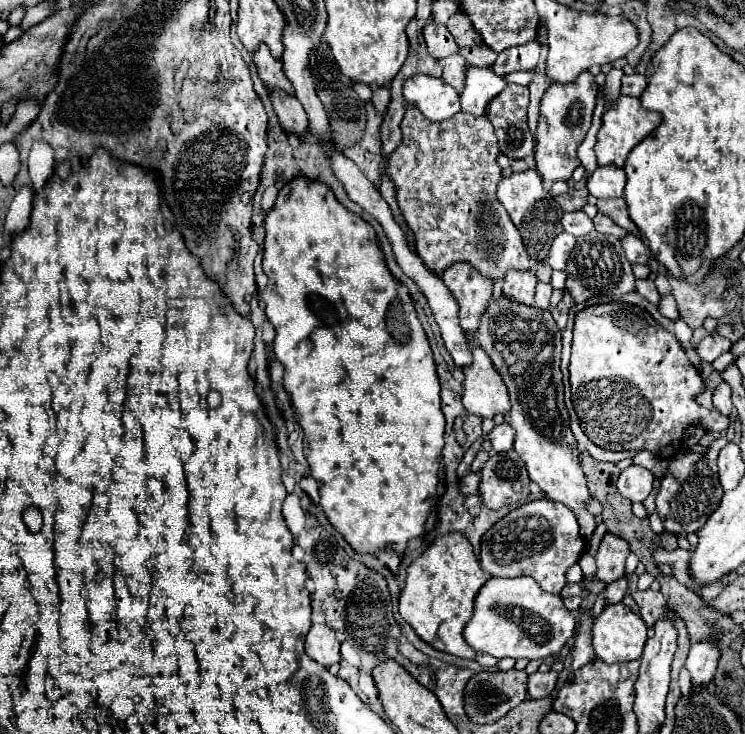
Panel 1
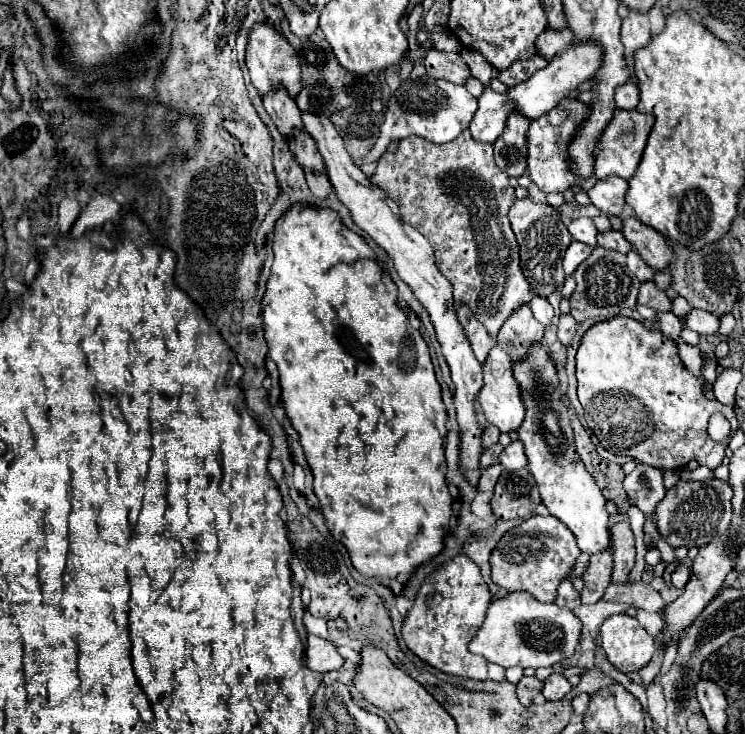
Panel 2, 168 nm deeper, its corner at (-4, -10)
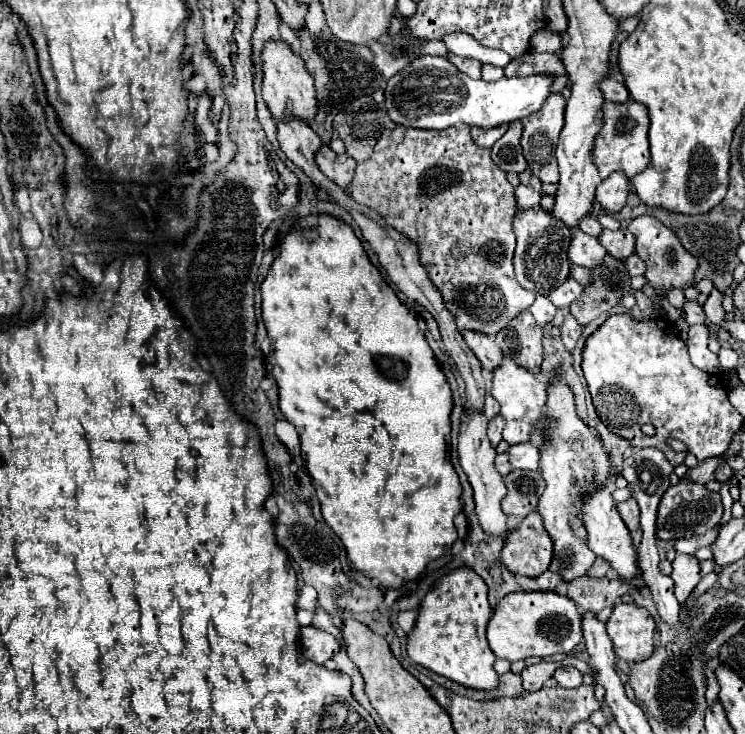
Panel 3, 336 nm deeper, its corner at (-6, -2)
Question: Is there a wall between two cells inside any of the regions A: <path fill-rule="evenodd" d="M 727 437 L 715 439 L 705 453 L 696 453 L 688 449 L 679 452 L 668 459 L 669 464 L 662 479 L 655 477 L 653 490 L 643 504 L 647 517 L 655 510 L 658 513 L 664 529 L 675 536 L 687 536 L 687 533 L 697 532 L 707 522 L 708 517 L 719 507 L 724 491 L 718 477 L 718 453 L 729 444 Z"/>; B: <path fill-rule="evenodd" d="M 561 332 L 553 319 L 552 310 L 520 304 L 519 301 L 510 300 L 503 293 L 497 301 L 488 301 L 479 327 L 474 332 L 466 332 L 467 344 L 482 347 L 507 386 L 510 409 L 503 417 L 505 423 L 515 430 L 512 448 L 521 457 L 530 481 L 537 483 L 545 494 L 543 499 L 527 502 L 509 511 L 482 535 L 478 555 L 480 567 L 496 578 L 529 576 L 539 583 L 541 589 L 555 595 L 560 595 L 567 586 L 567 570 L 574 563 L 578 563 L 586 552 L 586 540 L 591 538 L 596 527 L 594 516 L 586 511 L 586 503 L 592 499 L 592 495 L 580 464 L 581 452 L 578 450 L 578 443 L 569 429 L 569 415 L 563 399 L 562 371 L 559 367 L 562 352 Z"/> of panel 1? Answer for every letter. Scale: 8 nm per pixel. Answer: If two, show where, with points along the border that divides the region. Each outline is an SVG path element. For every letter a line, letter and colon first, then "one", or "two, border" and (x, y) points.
A: two, border (662, 479), (659, 482), (658, 492), (654, 499), (656, 509)
B: two, border (545, 497), (559, 501), (571, 510), (578, 522), (579, 532), (586, 539)

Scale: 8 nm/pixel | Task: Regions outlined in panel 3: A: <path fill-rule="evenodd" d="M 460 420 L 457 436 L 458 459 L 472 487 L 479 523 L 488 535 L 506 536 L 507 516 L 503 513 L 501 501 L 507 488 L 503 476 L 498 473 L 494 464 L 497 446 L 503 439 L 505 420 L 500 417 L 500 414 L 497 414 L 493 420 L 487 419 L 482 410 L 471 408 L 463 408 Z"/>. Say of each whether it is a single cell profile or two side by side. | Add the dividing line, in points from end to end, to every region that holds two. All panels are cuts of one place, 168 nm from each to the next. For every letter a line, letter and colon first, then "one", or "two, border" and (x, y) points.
A: two, border (490, 420), (486, 435), (489, 444), (495, 449)

